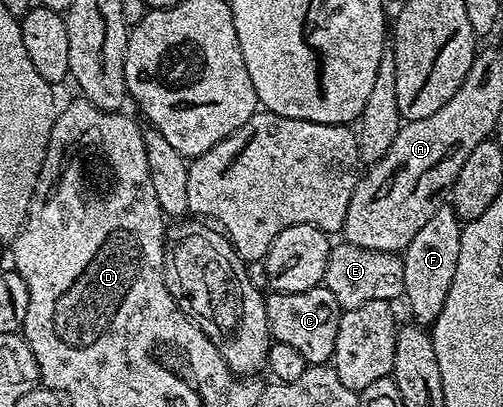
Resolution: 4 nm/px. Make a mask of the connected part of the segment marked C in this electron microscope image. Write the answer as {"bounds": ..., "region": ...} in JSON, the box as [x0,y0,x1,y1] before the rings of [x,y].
{"bounds":[265,285,344,365],"region":[[[325,285],[304,289],[304,293],[270,291],[265,296],[270,338],[275,343],[292,345],[304,356],[307,365],[326,365],[334,358],[336,333],[344,310]]]}

